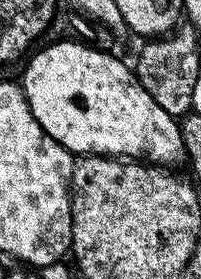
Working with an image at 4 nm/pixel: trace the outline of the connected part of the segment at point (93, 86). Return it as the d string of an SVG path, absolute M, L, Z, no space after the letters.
M66 38L56 39L56 44L51 44L48 48L43 48L31 61L27 64L27 69L23 72L23 80L21 79L21 87L25 98L29 102L29 110L33 114L33 118L37 118L37 122L47 135L57 141L57 143L66 148L72 154L94 154L97 156L110 156L112 158L130 158L135 162L146 162L156 166L175 166L178 160L184 159L183 139L181 138L181 130L179 129L179 120L168 114L165 110L161 110L161 106L157 106L157 102L153 102L153 98L149 98L149 90L145 90L145 86L141 86L141 82L135 77L134 71L130 67L127 68L121 61L111 52L102 52L91 47L90 44L80 44L77 40L68 40Z

